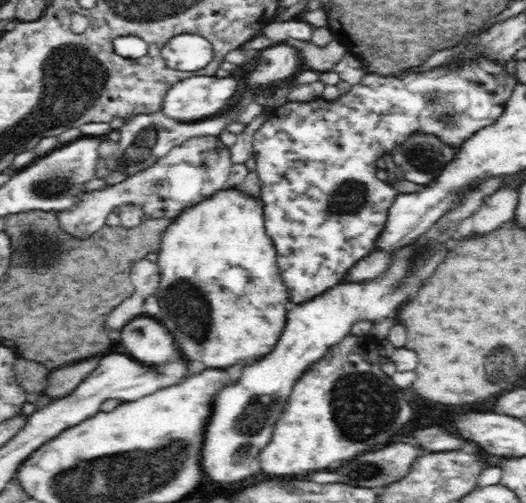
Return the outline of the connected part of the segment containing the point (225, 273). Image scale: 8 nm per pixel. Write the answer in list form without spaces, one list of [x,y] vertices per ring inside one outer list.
[[[237,188],[217,190],[213,196],[206,198],[203,202],[185,208],[179,216],[173,218],[173,222],[163,232],[160,250],[158,251],[159,260],[156,263],[161,279],[159,288],[155,292],[155,297],[158,300],[161,312],[161,318],[159,318],[161,322],[159,323],[167,326],[167,330],[171,332],[171,336],[173,336],[175,342],[179,344],[179,348],[185,352],[185,356],[189,360],[197,360],[205,368],[229,368],[229,366],[241,364],[241,362],[245,362],[249,358],[261,359],[273,350],[273,346],[276,346],[277,341],[283,334],[287,322],[287,308],[285,308],[285,304],[289,302],[289,294],[287,294],[287,288],[281,282],[279,268],[275,264],[275,248],[273,248],[273,242],[269,240],[269,236],[265,234],[265,228],[263,228],[262,207],[261,200],[247,195],[247,193]]]

